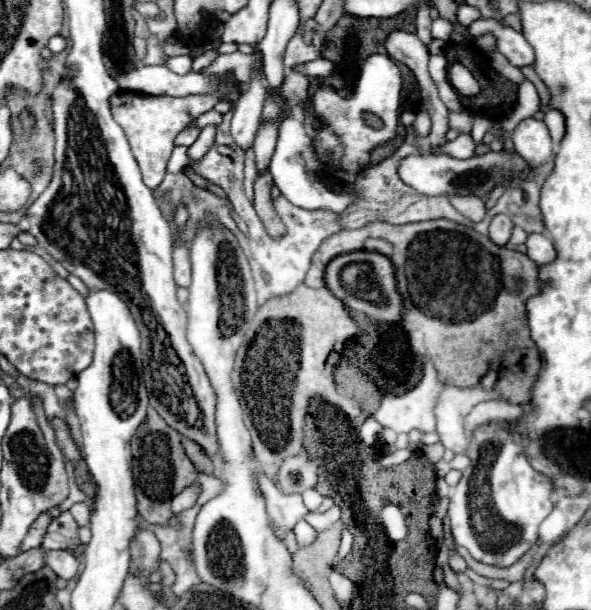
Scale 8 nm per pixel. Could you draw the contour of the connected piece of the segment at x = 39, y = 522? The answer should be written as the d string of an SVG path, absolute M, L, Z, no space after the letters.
M40 515L32 523L32 527L30 527L30 549L32 547L38 547L42 543L42 537L46 533L46 527L48 527L48 517L44 517L44 515Z

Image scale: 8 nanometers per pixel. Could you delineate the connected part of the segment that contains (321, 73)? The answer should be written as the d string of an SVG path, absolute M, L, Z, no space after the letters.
M316 59L316 61L310 61L310 63L300 63L300 65L292 67L292 69L302 69L302 73L306 73L310 77L326 77L326 75L332 73L334 65L330 61L326 61L326 59Z

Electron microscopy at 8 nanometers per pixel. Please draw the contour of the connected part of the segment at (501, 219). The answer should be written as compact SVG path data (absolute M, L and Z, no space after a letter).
M496 215L490 223L490 239L496 243L496 245L506 245L510 235L512 235L512 221L508 215Z

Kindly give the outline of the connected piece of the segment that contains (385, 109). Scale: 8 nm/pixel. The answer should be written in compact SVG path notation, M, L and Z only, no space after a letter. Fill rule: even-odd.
M370 55L362 65L362 73L354 91L348 98L342 98L330 87L320 87L312 97L314 113L324 121L320 129L316 129L320 139L314 139L314 147L318 157L330 167L354 169L360 173L370 159L370 149L381 145L396 136L401 105L402 75L400 69L388 55ZM364 113L376 115L382 121L382 127L368 127Z

